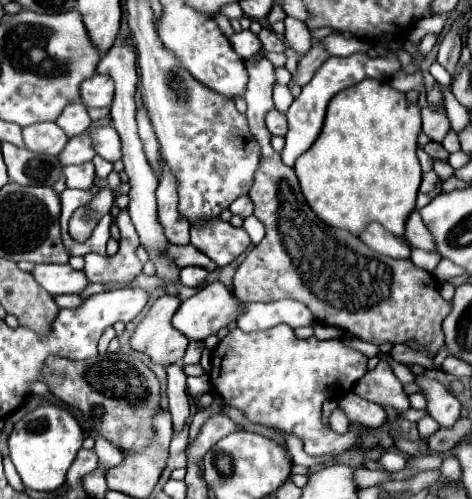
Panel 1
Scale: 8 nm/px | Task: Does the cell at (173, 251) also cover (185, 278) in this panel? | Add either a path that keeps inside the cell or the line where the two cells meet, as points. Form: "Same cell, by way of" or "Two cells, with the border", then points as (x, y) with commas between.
Two cells, with the border (181, 269), (188, 266), (197, 266), (200, 268), (205, 268), (209, 273)

